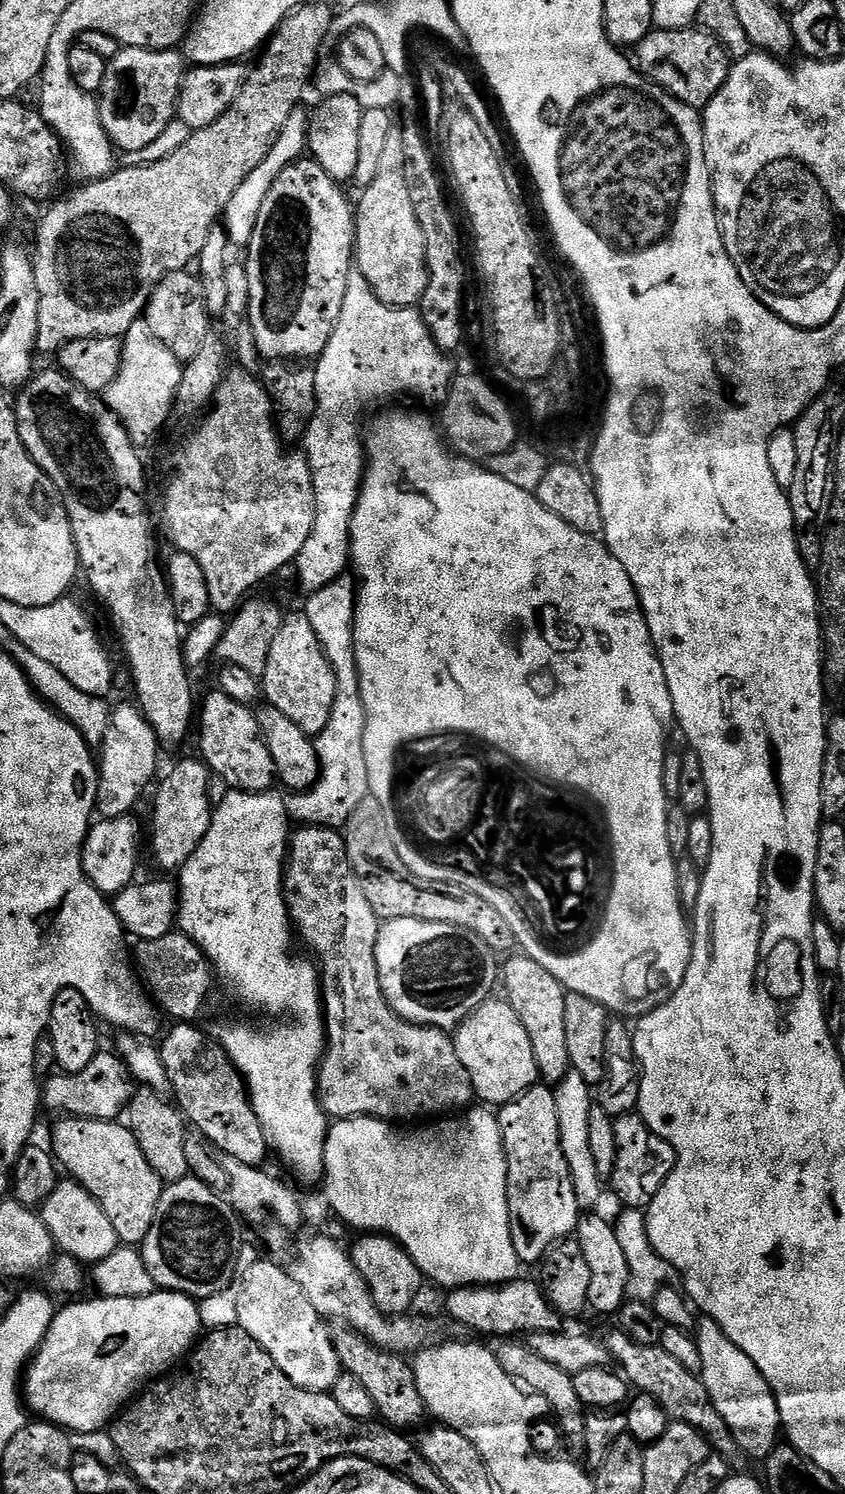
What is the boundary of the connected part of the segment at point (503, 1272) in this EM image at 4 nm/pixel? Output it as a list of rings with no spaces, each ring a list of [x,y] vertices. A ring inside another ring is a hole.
[[[484,1106],[469,1107],[463,1116],[464,1120],[440,1118],[435,1122],[425,1123],[428,1124],[425,1128],[416,1128],[413,1132],[403,1132],[400,1129],[403,1127],[373,1116],[355,1116],[349,1120],[336,1120],[328,1129],[328,1141],[324,1151],[325,1174],[322,1184],[323,1188],[325,1187],[325,1194],[328,1195],[329,1206],[336,1211],[335,1219],[343,1222],[349,1229],[357,1228],[357,1233],[379,1234],[398,1241],[418,1266],[421,1277],[428,1279],[429,1276],[434,1283],[446,1288],[445,1290],[509,1284],[517,1279],[522,1271],[522,1265],[512,1241],[512,1223],[508,1213],[508,1159],[500,1129],[500,1117],[495,1111]]]

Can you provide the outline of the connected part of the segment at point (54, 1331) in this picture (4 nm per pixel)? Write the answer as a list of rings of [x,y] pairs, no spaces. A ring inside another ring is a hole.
[[[157,1290],[138,1298],[107,1298],[106,1306],[61,1307],[22,1380],[25,1405],[36,1411],[41,1421],[69,1433],[101,1431],[141,1391],[140,1384],[147,1385],[175,1369],[191,1353],[202,1332],[199,1303],[181,1292]]]

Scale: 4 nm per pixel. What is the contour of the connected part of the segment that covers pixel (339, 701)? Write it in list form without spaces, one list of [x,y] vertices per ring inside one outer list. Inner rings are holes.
[[[345,574],[322,590],[311,593],[304,609],[304,615],[314,627],[327,660],[335,672],[336,688],[330,722],[326,722],[326,730],[322,730],[314,740],[320,759],[320,777],[316,779],[316,785],[311,790],[293,792],[286,800],[289,817],[300,826],[343,829],[350,814],[354,814],[354,810],[358,810],[358,806],[370,795],[364,749],[366,710],[361,701],[353,644],[357,591],[355,579]]]

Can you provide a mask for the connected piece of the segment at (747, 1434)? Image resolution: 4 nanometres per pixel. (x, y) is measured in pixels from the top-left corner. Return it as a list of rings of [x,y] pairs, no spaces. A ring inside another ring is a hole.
[[[703,1315],[697,1319],[694,1335],[702,1355],[701,1380],[710,1392],[714,1406],[730,1426],[736,1445],[743,1455],[767,1459],[777,1447],[782,1432],[780,1411],[769,1384],[762,1378],[754,1362],[727,1338],[725,1331],[709,1316]]]

